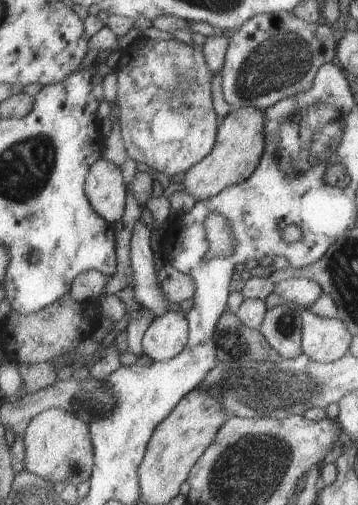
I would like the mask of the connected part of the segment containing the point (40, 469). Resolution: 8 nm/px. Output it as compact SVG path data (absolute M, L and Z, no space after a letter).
M61 408L41 411L28 421L23 431L25 471L49 483L79 485L89 481L93 469L93 449L87 424Z

